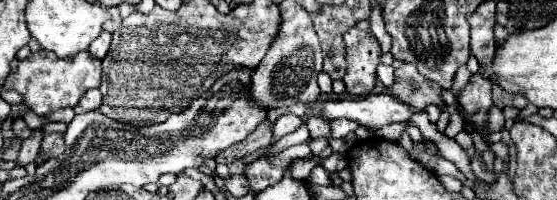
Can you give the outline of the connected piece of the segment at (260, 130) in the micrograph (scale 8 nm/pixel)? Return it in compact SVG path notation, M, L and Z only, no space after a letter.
M269 120L261 122L261 126L257 126L257 130L253 134L249 134L249 138L233 144L233 148L225 150L225 152L219 152L215 156L215 162L223 162L223 164L229 164L233 162L235 158L243 158L247 154L253 154L261 148L267 148L273 140L273 124Z

